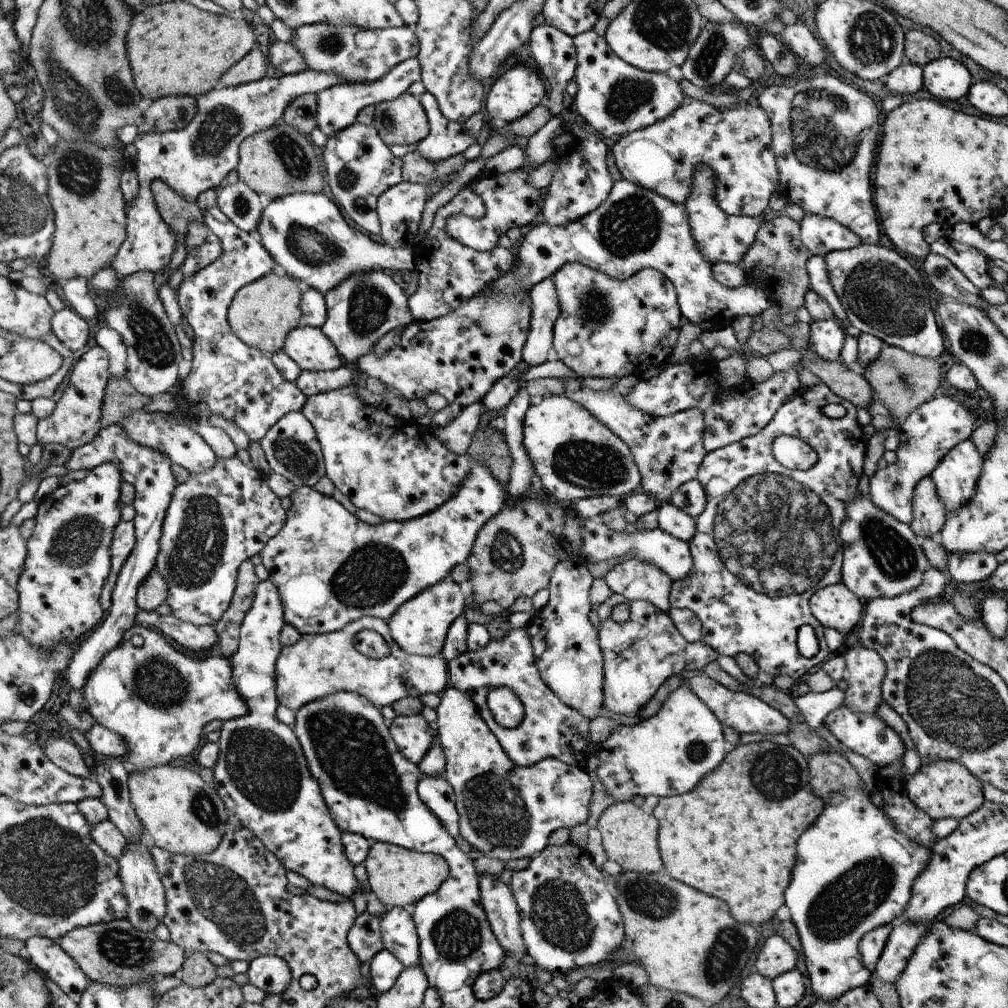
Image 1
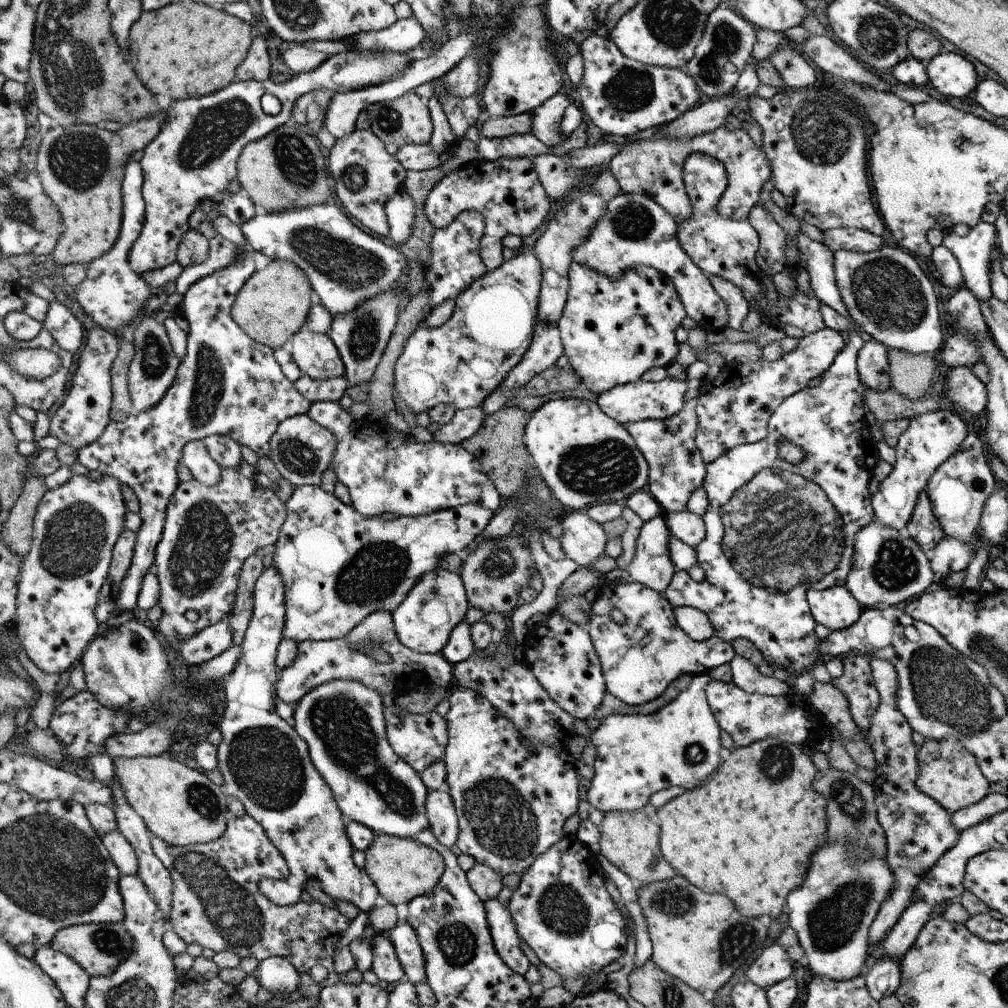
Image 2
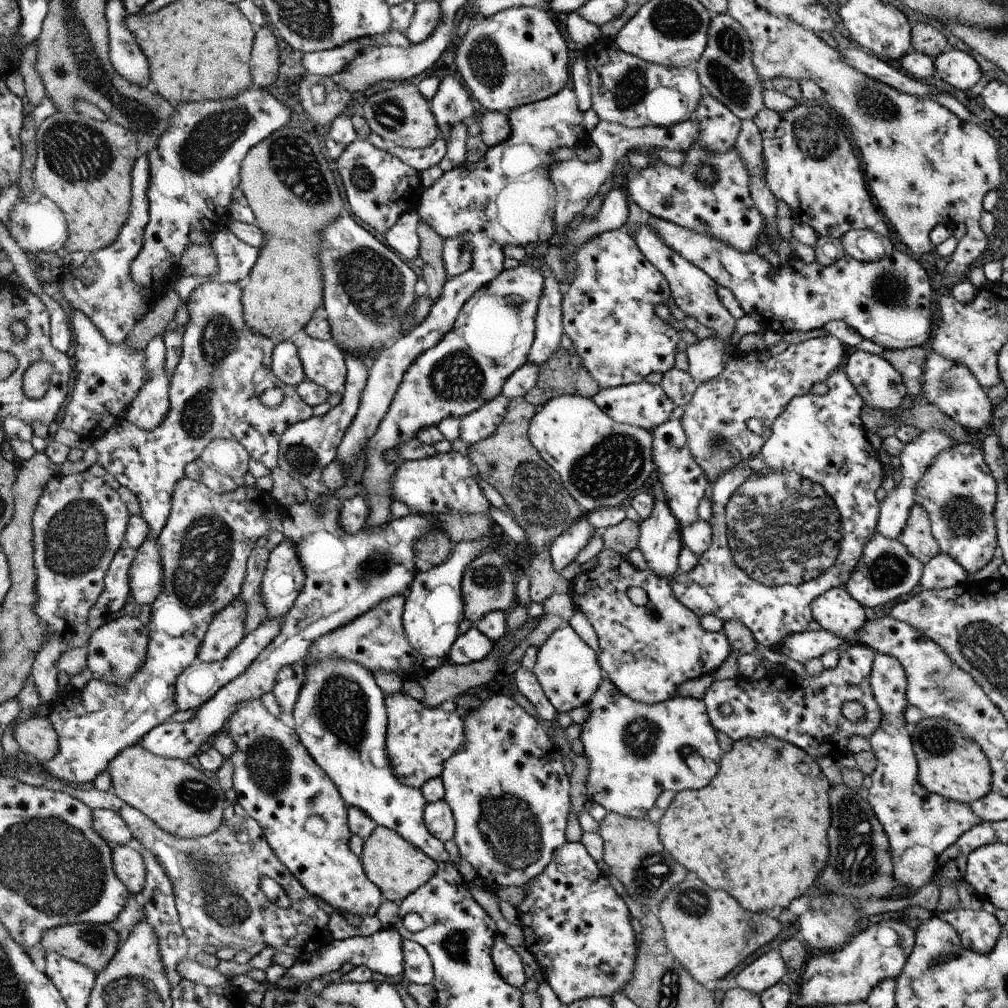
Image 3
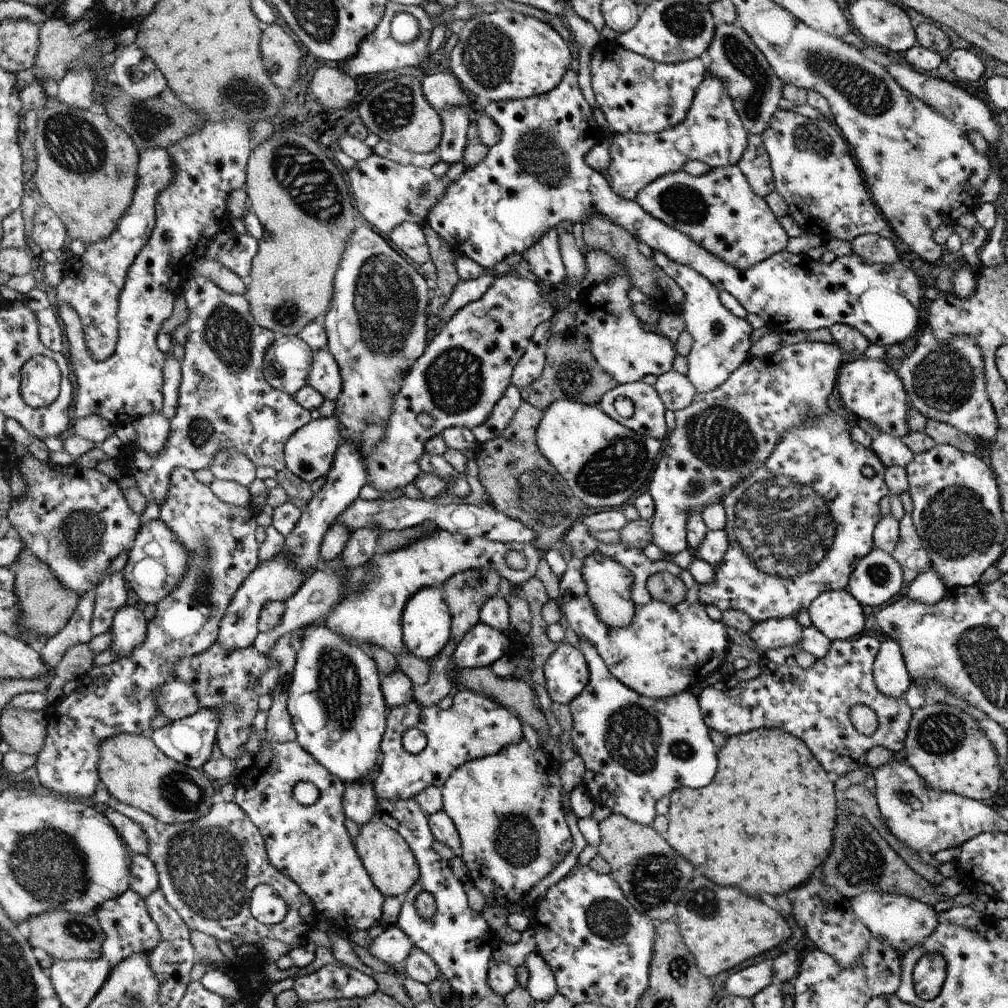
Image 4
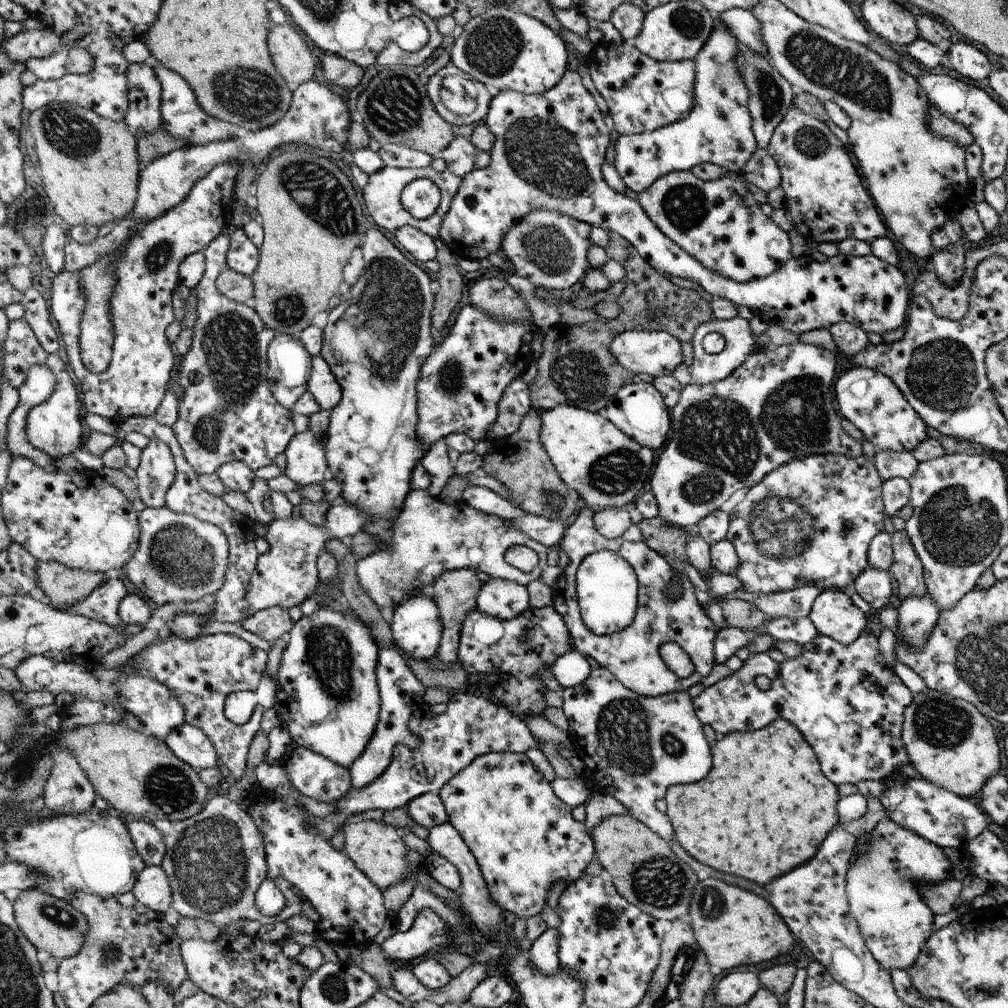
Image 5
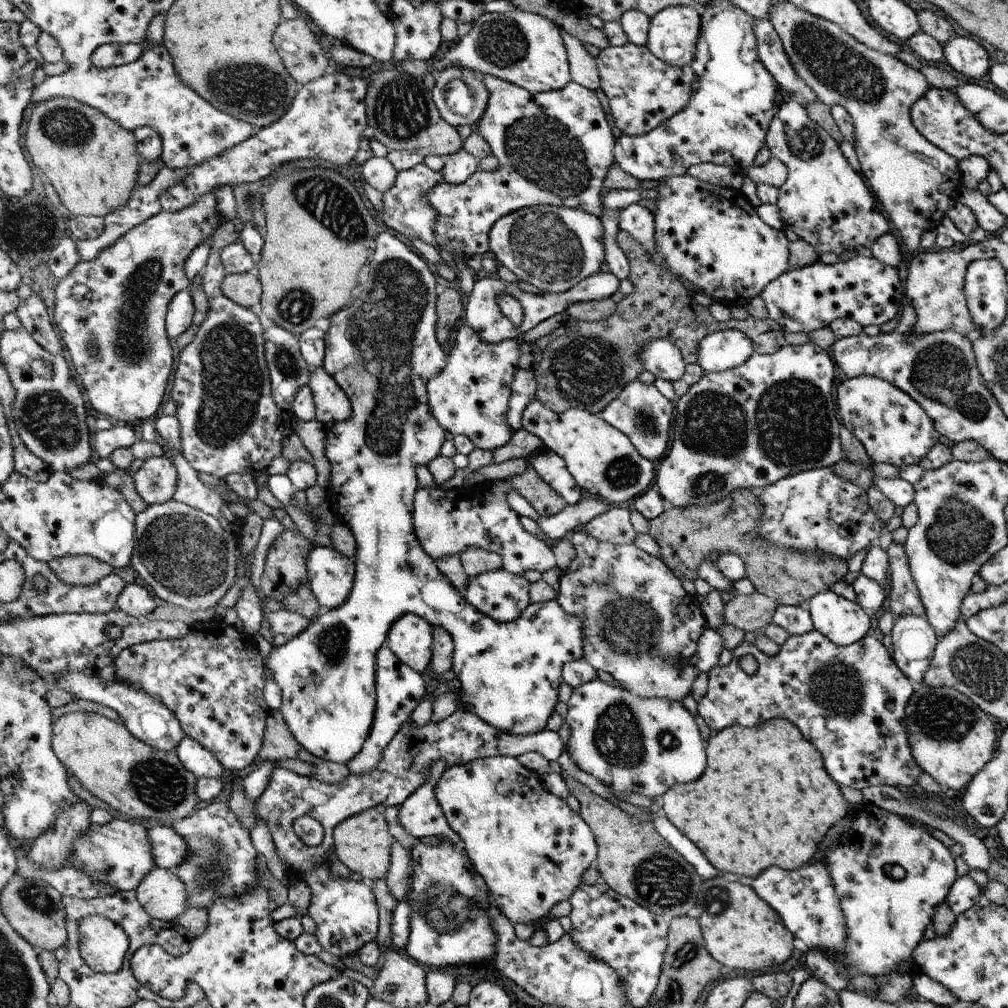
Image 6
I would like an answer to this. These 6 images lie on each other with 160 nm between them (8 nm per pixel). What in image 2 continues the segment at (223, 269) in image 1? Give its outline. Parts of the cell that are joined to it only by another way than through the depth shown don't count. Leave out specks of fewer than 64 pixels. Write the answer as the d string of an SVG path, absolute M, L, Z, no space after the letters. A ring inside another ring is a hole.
M220 215L213 222L217 235L238 248L236 260L202 280L190 286L184 294L184 317L190 325L187 336L186 358L179 365L178 376L171 389L160 400L156 407L148 411L132 413L128 419L112 421L108 424L108 431L94 444L79 452L79 462L90 471L98 470L103 475L114 476L120 484L128 486L138 498L139 516L142 526L138 530L138 542L135 544L134 563L131 565L127 577L123 580L122 591L118 599L117 610L122 617L128 617L132 610L138 606L139 594L143 588L143 580L148 572L154 569L155 552L164 531L166 510L172 494L179 489L178 463L183 461L183 449L192 440L204 440L208 436L218 434L230 436L238 445L248 446L259 458L271 455L270 443L272 436L278 431L284 420L292 416L307 414L311 409L311 402L296 389L295 383L284 376L280 366L273 358L273 350L267 345L252 340L240 326L232 320L232 304L240 288L255 274L255 252L252 244L244 236L242 226L234 224L226 216Z

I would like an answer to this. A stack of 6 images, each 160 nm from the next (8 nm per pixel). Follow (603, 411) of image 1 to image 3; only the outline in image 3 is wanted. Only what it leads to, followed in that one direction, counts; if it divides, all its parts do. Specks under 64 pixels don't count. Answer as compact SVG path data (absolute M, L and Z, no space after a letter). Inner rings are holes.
M679 420L668 421L650 432L655 437L655 461L659 468L658 482L667 496L667 503L679 519L680 525L693 525L699 519L697 508L709 486L707 476L691 455L685 430Z

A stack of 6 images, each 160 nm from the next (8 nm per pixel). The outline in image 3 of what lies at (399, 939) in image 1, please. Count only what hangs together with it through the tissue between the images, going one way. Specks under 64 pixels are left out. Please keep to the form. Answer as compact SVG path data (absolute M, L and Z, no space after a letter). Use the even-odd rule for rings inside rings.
M408 938L403 939L403 981L421 985L432 984L435 974L433 964L426 949Z

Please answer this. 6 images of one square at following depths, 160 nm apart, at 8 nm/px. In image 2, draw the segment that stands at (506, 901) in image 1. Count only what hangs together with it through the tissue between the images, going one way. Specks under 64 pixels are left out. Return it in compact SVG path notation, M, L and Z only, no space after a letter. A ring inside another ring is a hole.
M498 898L488 900L486 910L488 925L491 928L491 934L499 956L516 973L525 976L531 964L520 946L522 940L518 930L516 930L516 924L512 920L510 910L500 903Z

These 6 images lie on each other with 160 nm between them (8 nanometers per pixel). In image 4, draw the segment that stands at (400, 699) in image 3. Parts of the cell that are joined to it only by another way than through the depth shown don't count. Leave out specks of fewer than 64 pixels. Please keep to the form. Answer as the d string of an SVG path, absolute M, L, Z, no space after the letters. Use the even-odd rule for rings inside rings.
M468 689L455 693L448 710L442 710L438 705L418 705L414 700L402 707L391 708L387 723L387 732L380 746L380 768L373 789L380 799L389 801L414 799L426 787L442 788L451 774L464 763L519 743L523 739L524 727L506 707ZM413 728L427 738L426 748L418 755L406 751L402 744L403 734Z

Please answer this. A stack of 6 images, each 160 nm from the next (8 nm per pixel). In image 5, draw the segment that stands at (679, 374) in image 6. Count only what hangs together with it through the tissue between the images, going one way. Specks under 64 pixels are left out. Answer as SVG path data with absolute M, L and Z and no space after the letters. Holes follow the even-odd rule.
M633 330L616 334L610 344L612 354L624 368L637 374L650 374L655 379L659 376L672 375L682 363L681 342L665 330Z

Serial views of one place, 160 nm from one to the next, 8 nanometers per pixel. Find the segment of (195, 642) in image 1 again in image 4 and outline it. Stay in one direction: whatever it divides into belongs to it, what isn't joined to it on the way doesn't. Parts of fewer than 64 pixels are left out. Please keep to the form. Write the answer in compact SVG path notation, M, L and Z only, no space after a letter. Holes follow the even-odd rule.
M280 551L275 559L259 561L258 566L248 576L243 586L239 588L235 598L232 599L231 606L227 608L227 614L222 618L222 626L219 628L218 643L222 643L227 649L245 649L256 640L259 635L259 616L266 603L280 601L285 603L302 586L302 583L311 575L306 574L298 567L291 565Z

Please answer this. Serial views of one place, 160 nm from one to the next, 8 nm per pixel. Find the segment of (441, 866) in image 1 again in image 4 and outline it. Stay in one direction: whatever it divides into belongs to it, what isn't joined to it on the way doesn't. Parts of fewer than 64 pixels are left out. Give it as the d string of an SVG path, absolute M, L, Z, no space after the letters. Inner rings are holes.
M386 821L368 822L359 827L359 834L355 838L357 852L361 856L364 868L371 875L376 888L387 897L402 898L419 880L419 864L415 853L411 851L407 840L396 832Z

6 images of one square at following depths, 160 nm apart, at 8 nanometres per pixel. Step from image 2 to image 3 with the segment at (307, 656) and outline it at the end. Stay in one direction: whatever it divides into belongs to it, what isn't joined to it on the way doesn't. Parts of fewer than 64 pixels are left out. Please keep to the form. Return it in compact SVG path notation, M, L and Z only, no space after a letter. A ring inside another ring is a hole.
M406 594L392 595L384 599L372 610L360 615L354 622L347 626L338 627L319 636L311 644L306 663L326 659L341 658L363 665L372 672L396 672L402 680L418 680L422 676L435 671L442 666L444 660L421 655L407 639L403 627L403 608L406 606Z

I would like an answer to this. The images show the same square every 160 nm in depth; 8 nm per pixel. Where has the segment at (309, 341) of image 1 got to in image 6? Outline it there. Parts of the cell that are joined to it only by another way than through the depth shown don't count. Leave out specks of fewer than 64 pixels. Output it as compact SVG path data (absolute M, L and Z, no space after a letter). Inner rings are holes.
M323 366L311 369L307 385L313 394L317 421L328 428L349 419L351 416L350 397Z

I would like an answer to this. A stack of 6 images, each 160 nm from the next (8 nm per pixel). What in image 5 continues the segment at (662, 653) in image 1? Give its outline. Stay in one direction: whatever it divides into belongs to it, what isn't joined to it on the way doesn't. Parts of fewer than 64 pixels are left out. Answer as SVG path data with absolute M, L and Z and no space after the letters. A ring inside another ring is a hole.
M586 504L579 510L577 517L574 517L566 526L566 531L560 544L561 548L567 552L570 562L566 568L563 568L563 572L551 587L553 590L552 605L556 609L556 612L559 612L560 616L563 616L563 619L566 621L576 651L583 653L585 657L591 656L598 662L600 667L610 670L622 684L632 689L632 692L639 693L640 696L645 697L659 697L667 695L668 693L679 693L682 692L682 690L688 690L692 684L698 684L698 682L701 682L702 679L706 679L707 676L711 674L712 667L716 664L714 642L721 628L720 624L716 624L716 620L712 620L712 616L708 616L708 608L704 608L704 604L696 598L696 590L700 592L700 588L696 588L696 584L692 584L686 574L678 575L668 560L660 553L657 553L655 549L650 548L645 542L635 543L626 541L622 537L608 539L600 534L594 525L594 512ZM598 551L612 551L620 554L622 558L629 560L630 564L634 566L639 580L638 610L634 623L632 623L631 626L623 628L622 631L605 635L597 635L586 629L586 626L584 626L580 618L576 598L576 571L578 570L578 565L588 554ZM674 576L679 576L679 588L681 589L680 596L675 599L670 598L667 593L669 582ZM664 643L679 644L682 650L688 654L694 667L693 673L689 677L683 679L668 670L668 667L664 664L659 653L659 648Z

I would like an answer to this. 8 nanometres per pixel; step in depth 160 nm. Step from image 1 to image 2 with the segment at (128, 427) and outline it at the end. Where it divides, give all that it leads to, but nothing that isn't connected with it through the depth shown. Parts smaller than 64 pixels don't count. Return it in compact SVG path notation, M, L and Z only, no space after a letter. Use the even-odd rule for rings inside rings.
M192 440L192 443L183 449L183 454L182 462L188 467L195 480L204 485L220 483L222 469L212 460L203 440Z

